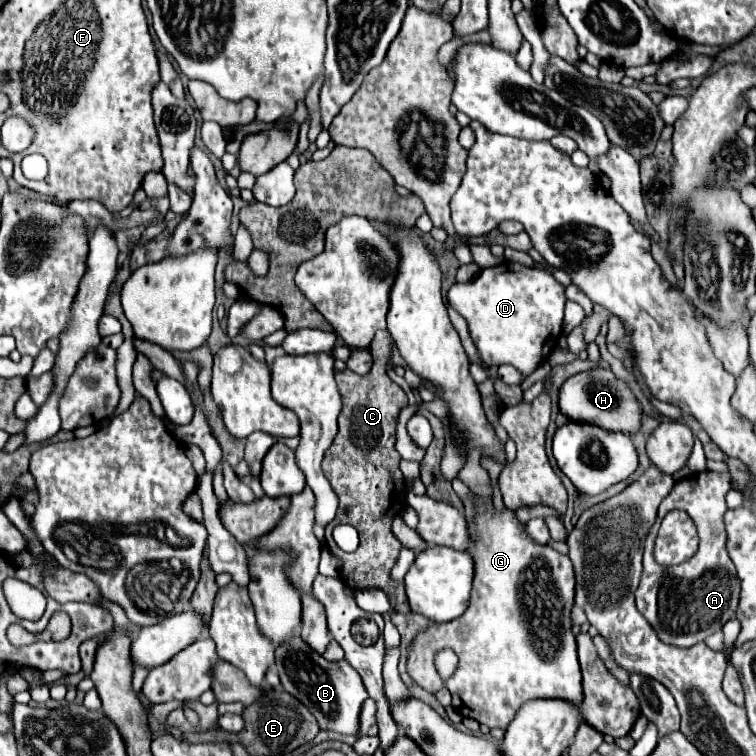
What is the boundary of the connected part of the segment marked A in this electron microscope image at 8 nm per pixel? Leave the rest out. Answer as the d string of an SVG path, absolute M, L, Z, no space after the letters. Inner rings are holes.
M692 473L690 477L678 481L672 493L660 503L658 519L650 529L643 552L643 571L640 585L636 589L636 607L656 629L658 637L676 647L692 647L694 643L704 641L708 635L722 629L726 621L734 617L740 597L740 581L736 575L736 567L726 551L726 527L724 513L728 511L726 493L732 489L730 473ZM672 509L686 511L700 537L700 547L694 559L688 559L682 565L662 567L654 559L654 543L658 534L660 521Z

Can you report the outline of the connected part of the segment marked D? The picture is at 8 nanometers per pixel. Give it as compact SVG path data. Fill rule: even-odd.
M504 261L498 267L482 269L470 283L452 285L448 303L466 319L478 357L486 367L508 363L528 377L548 359L562 335L566 303L564 285L560 285L546 269Z

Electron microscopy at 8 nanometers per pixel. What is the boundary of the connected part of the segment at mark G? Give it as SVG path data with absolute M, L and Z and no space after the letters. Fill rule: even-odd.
M474 495L474 523L468 523L470 529L470 547L466 549L474 561L474 583L470 593L468 609L448 621L448 623L430 623L422 633L416 633L408 645L406 671L416 685L428 693L436 693L442 687L448 687L456 707L456 693L460 697L460 711L464 717L472 717L482 725L506 729L520 705L528 699L556 699L562 697L576 705L582 705L582 677L576 657L576 637L572 633L572 605L574 605L574 567L568 555L554 551L548 545L538 545L524 531L524 523L518 521L516 511L504 507L496 509L492 501ZM450 647L458 657L458 669L448 679L442 681L434 669L434 653Z

